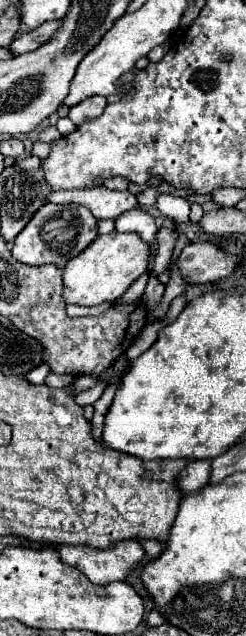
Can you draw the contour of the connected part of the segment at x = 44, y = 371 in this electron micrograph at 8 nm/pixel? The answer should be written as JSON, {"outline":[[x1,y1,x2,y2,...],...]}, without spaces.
{"outline":[[43,363,39,369,33,369,33,371,31,371,29,375,25,375,25,377,27,377,31,383,33,383,33,381,35,381,35,383,41,383,41,381,45,381,49,375,51,375,51,367,49,367,47,363]]}

